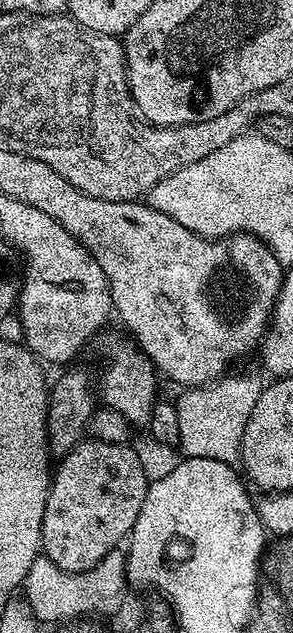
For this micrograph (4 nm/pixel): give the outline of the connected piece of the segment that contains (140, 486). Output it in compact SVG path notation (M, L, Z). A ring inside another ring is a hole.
M81 440L81 442L71 450L64 458L59 459L57 468L51 475L48 484L48 495L46 496L46 508L42 516L42 524L40 525L40 544L42 554L54 562L60 569L66 572L78 573L83 570L93 568L100 560L102 560L108 552L117 549L132 533L132 525L134 520L138 520L138 512L142 512L142 500L146 500L146 492L148 491L148 483L150 475L144 471L144 466L140 463L140 458L131 450L131 445L125 444L106 444L105 442L93 442L91 440Z

